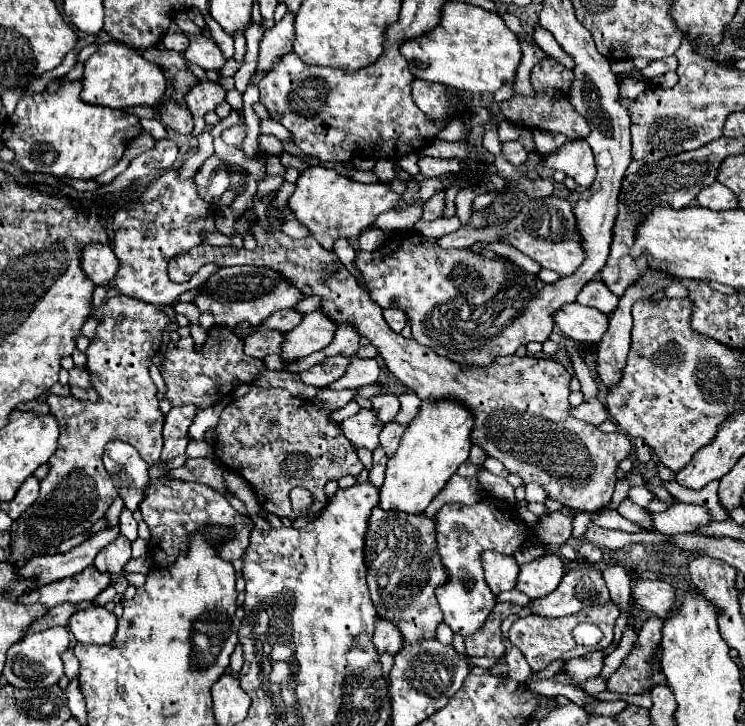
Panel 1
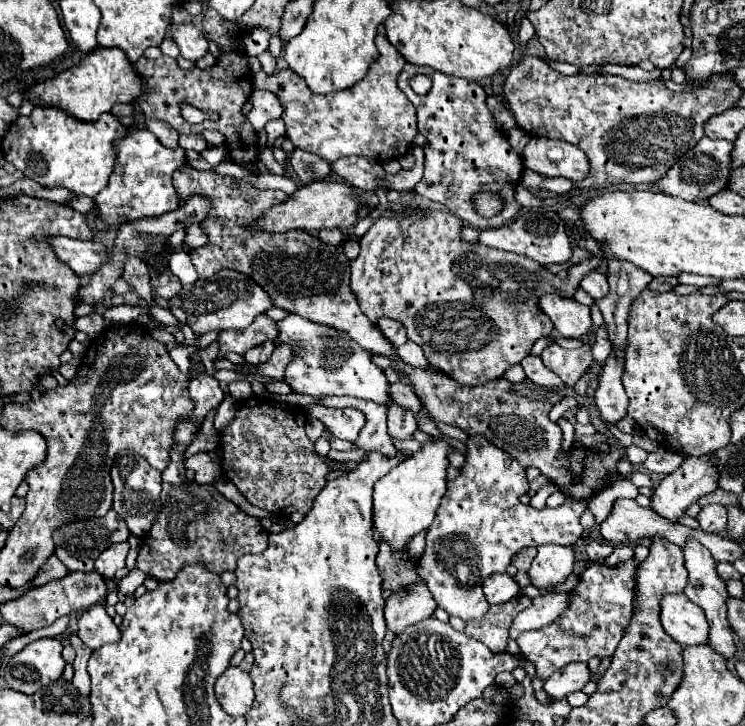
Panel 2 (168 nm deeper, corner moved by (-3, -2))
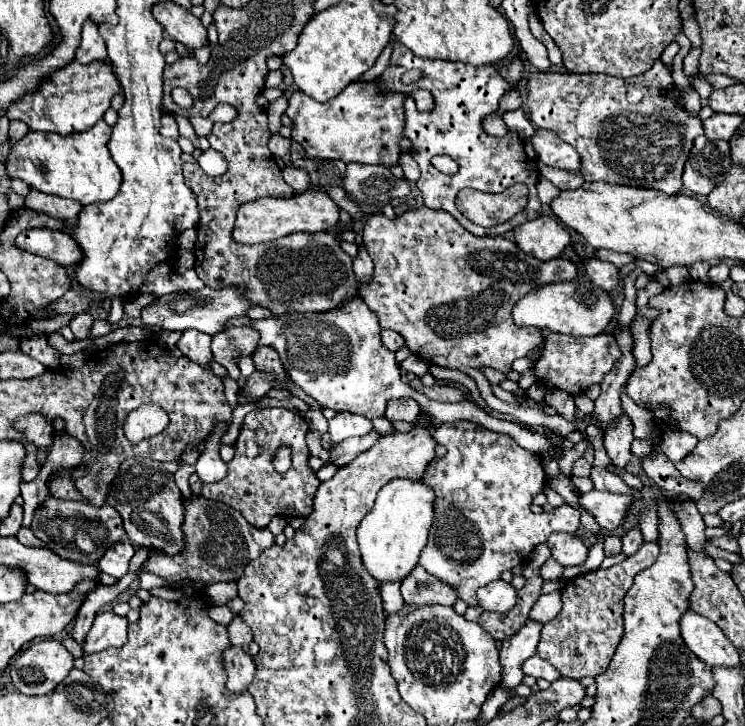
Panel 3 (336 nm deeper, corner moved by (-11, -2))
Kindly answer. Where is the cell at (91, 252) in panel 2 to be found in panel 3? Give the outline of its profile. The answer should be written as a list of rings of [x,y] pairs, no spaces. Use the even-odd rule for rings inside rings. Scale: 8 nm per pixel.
[[[47,228],[25,230],[17,236],[15,244],[21,250],[49,258],[63,266],[75,266],[81,258],[81,250],[75,244],[75,240],[61,230],[47,230]]]

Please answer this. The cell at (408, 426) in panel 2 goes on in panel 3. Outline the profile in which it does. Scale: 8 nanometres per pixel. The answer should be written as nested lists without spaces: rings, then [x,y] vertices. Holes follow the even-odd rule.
[[[399,398],[399,400],[389,400],[385,418],[387,420],[405,420],[405,422],[415,422],[417,416],[421,414],[421,408],[415,400]]]

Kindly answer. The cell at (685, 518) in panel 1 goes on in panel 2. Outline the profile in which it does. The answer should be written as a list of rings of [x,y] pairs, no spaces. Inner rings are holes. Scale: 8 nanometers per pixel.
[[[707,504],[701,508],[697,522],[699,522],[699,528],[705,532],[711,532],[711,534],[723,532],[727,522],[727,510],[721,504]]]

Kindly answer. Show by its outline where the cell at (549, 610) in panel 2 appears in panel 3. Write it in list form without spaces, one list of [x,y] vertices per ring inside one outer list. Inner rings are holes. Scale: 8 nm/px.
[[[527,620],[527,624],[511,638],[501,642],[501,668],[503,668],[503,676],[499,682],[499,688],[503,690],[513,690],[523,682],[523,662],[535,654],[537,642],[539,642],[539,634],[541,634],[541,624]]]

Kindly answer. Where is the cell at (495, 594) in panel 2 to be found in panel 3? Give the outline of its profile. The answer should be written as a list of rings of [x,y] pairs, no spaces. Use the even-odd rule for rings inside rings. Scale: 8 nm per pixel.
[[[495,580],[493,584],[487,584],[477,590],[477,602],[479,608],[487,612],[507,612],[517,602],[517,592],[511,584],[503,580]]]

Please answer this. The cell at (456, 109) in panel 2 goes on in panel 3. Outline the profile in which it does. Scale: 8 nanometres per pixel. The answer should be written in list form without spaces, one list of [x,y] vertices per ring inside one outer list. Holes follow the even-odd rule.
[[[395,40],[393,52],[391,52],[391,64],[377,78],[377,86],[383,92],[405,94],[403,136],[411,140],[411,156],[415,158],[415,162],[419,164],[419,170],[421,170],[417,188],[419,188],[419,192],[423,196],[423,204],[427,208],[445,210],[445,212],[453,214],[461,222],[461,226],[467,228],[469,232],[473,232],[475,236],[501,236],[527,220],[539,218],[541,202],[537,198],[537,188],[535,188],[539,182],[539,174],[537,174],[537,178],[531,178],[531,174],[535,174],[537,168],[533,166],[533,162],[529,162],[529,154],[531,154],[529,142],[531,142],[531,136],[535,134],[535,128],[533,128],[529,116],[525,116],[527,112],[523,108],[517,108],[517,110],[503,114],[503,120],[511,132],[511,136],[507,136],[507,138],[493,138],[493,136],[485,134],[481,128],[481,118],[499,110],[501,96],[507,94],[509,90],[519,90],[515,84],[509,84],[507,80],[503,80],[503,76],[499,74],[499,70],[495,66],[487,64],[487,66],[475,68],[475,66],[469,66],[463,62],[419,58],[419,56],[413,56],[413,52],[407,46],[403,46],[401,42]],[[413,68],[421,70],[421,78],[413,84],[403,84],[401,82],[403,72],[413,70]],[[417,88],[427,88],[433,92],[435,108],[431,112],[417,110],[415,100],[411,98],[411,92]],[[437,154],[447,154],[449,158],[453,158],[459,164],[459,172],[453,176],[447,176],[447,174],[441,174],[437,168],[433,168],[429,160]],[[515,182],[525,182],[529,186],[529,202],[527,202],[525,210],[521,210],[511,220],[507,220],[499,226],[481,228],[481,226],[473,224],[471,220],[467,220],[455,208],[455,196],[463,186],[469,186],[469,188],[475,188],[481,192],[499,194],[503,190],[507,190],[509,186],[513,186]]]

